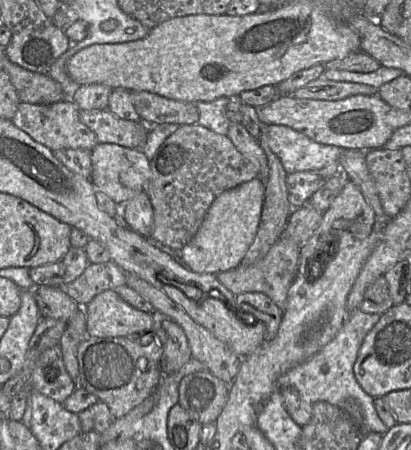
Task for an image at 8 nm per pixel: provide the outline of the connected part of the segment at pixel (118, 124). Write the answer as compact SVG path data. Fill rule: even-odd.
M108 108L103 110L79 110L79 119L98 140L122 147L141 150L151 160L162 143L180 126L159 124L149 126L142 121L129 121L116 117Z

